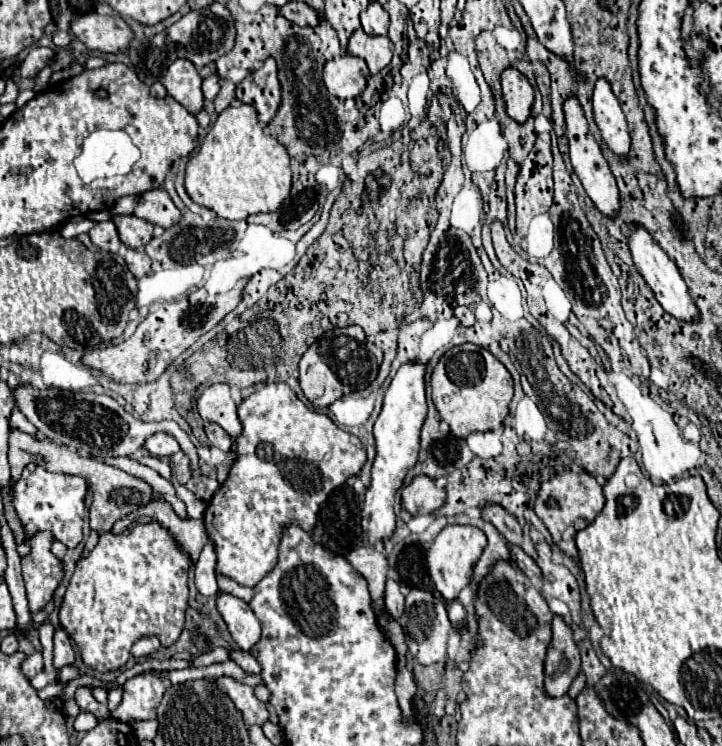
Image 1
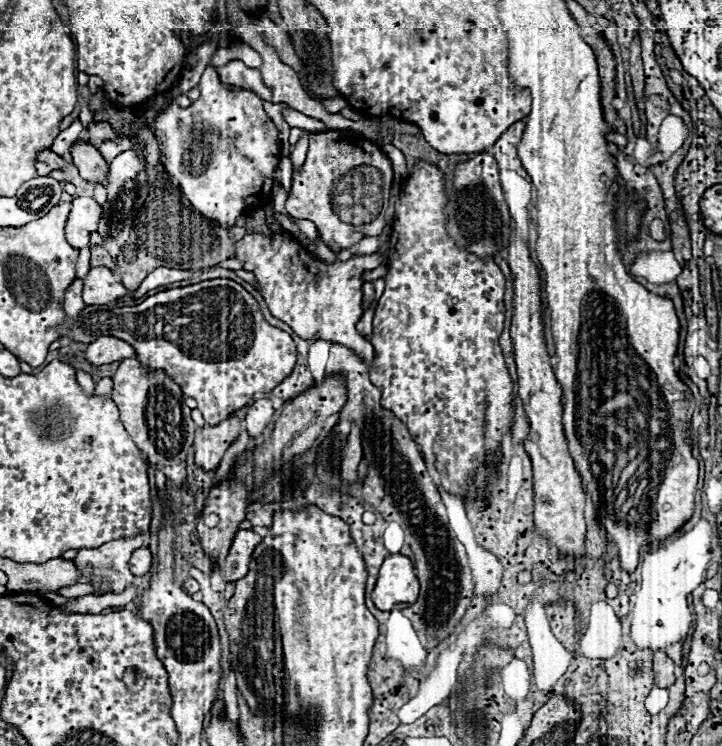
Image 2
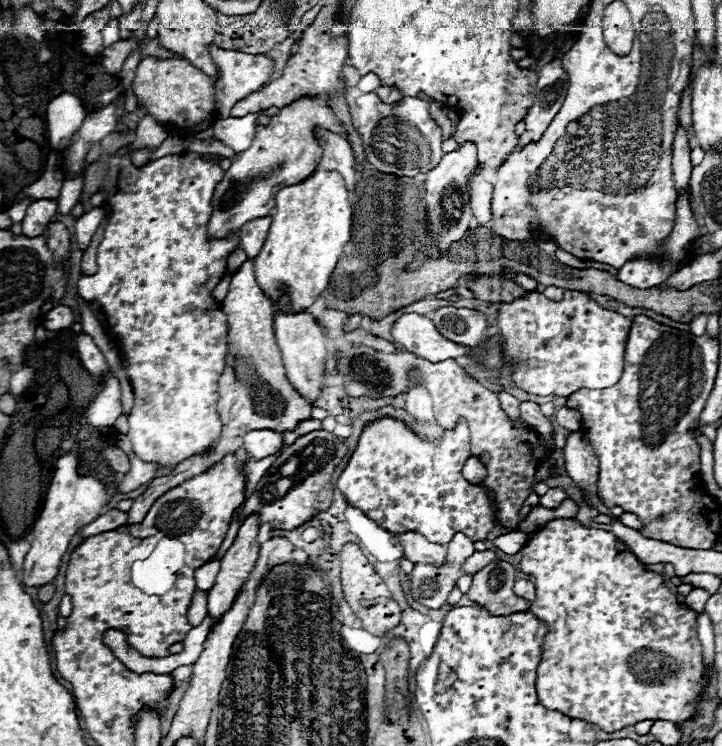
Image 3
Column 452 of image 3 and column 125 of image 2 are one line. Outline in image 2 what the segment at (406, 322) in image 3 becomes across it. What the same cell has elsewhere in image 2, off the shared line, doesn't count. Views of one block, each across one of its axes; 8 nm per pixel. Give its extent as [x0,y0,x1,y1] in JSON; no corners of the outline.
[84,336,134,366]

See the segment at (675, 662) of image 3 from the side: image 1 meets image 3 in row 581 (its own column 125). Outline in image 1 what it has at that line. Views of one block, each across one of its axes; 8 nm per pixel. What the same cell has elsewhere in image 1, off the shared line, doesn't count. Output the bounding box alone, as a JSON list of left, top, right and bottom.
[60,520,190,672]

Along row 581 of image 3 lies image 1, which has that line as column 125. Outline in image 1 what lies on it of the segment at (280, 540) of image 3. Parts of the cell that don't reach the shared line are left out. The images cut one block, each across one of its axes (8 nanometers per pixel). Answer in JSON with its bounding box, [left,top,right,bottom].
[124,250,150,280]

